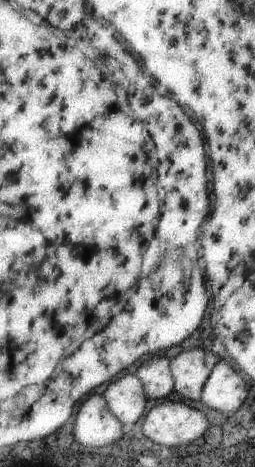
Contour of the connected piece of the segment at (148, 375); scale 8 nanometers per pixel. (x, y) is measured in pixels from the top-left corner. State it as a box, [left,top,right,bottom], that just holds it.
[136,357,174,400]

